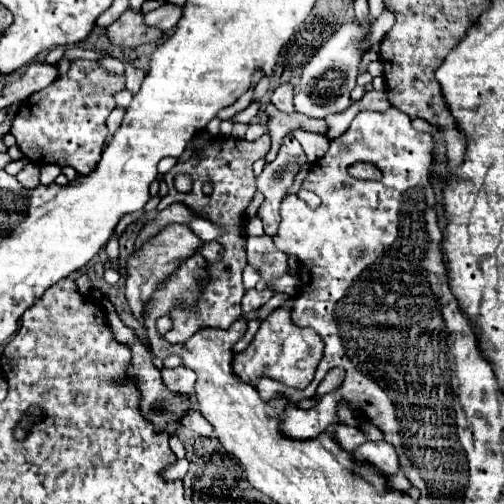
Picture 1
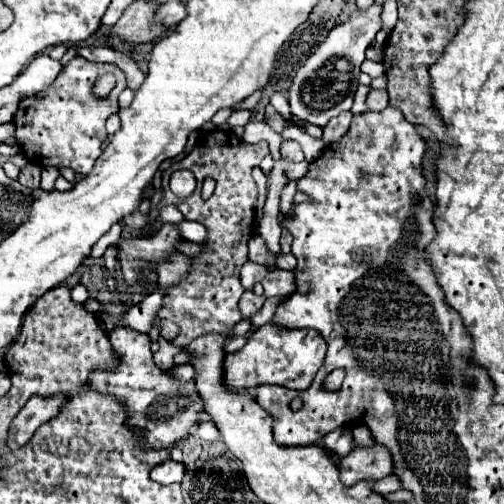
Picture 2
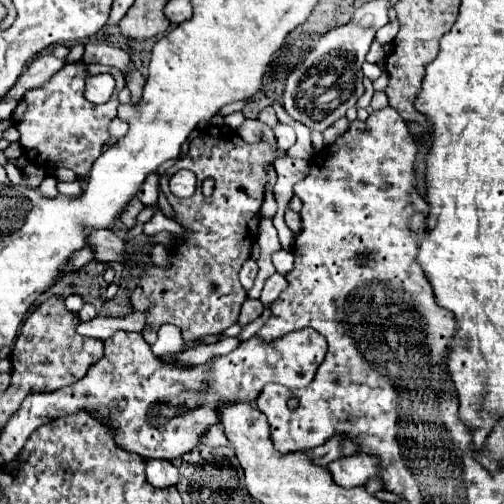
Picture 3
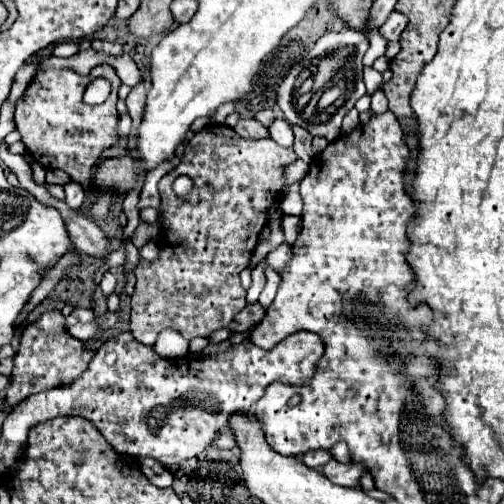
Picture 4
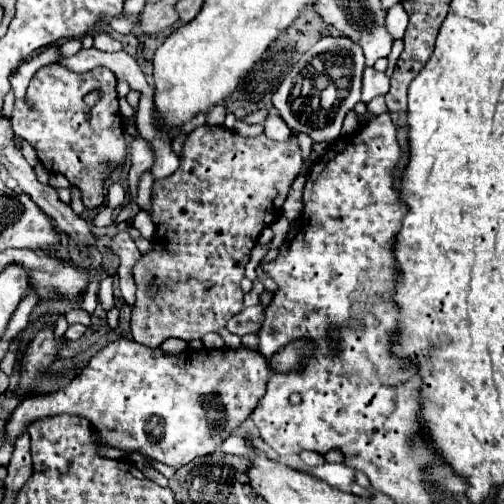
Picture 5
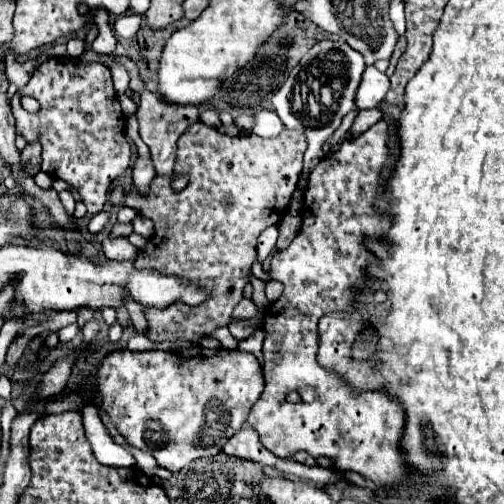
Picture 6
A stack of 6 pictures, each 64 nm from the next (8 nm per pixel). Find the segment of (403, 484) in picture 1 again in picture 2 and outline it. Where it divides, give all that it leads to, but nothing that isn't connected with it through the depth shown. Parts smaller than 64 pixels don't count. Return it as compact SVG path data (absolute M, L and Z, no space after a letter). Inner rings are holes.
M390 474L384 480L378 480L372 484L372 490L378 494L392 494L400 488L402 488L402 482L400 482L400 478L396 478L396 474Z

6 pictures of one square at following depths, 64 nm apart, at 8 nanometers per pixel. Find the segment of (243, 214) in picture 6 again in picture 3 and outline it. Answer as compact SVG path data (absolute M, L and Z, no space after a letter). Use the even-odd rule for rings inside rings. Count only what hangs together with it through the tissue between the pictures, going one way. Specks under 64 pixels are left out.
M208 126L190 142L186 158L162 174L160 186L176 212L174 220L192 234L178 242L172 268L146 268L138 288L130 296L136 310L150 310L148 324L142 332L148 344L156 342L156 332L164 322L176 324L182 330L184 344L192 344L208 334L220 334L238 322L240 304L246 298L246 290L238 282L238 272L250 258L250 252L238 252L238 248L242 248L244 242L256 240L258 214L268 184L264 166L272 160L274 152L266 142L248 144L234 130L224 132L224 126ZM180 168L192 170L198 178L198 188L190 198L176 198L168 190L170 176ZM204 178L216 180L214 194L208 200L200 194Z

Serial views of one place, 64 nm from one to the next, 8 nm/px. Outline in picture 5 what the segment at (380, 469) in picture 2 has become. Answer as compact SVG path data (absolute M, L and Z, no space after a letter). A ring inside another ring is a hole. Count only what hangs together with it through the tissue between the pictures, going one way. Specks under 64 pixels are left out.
M326 462L326 464L318 466L318 470L320 468L322 468L322 474L316 474L316 476L320 480L328 482L334 488L350 488L354 484L356 470L346 466L346 464L330 464L330 462Z

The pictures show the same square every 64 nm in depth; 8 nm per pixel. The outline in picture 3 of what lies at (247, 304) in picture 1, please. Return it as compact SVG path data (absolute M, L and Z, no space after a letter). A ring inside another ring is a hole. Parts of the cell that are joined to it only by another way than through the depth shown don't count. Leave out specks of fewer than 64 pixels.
M246 298L244 304L242 304L242 310L240 310L240 318L238 318L238 322L240 322L242 326L246 326L248 322L256 320L256 318L262 314L262 310L264 310L264 304L262 304L260 300L256 300L256 298Z

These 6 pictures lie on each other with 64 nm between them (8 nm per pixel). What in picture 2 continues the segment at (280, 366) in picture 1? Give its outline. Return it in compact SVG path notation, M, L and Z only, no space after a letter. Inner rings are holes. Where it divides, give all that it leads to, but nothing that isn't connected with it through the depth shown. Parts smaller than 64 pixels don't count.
M268 322L250 336L242 350L228 354L228 360L224 362L224 378L228 378L228 386L236 390L254 388L260 384L278 384L292 390L304 390L312 384L318 368L324 362L324 356L326 342L317 330L284 328Z

